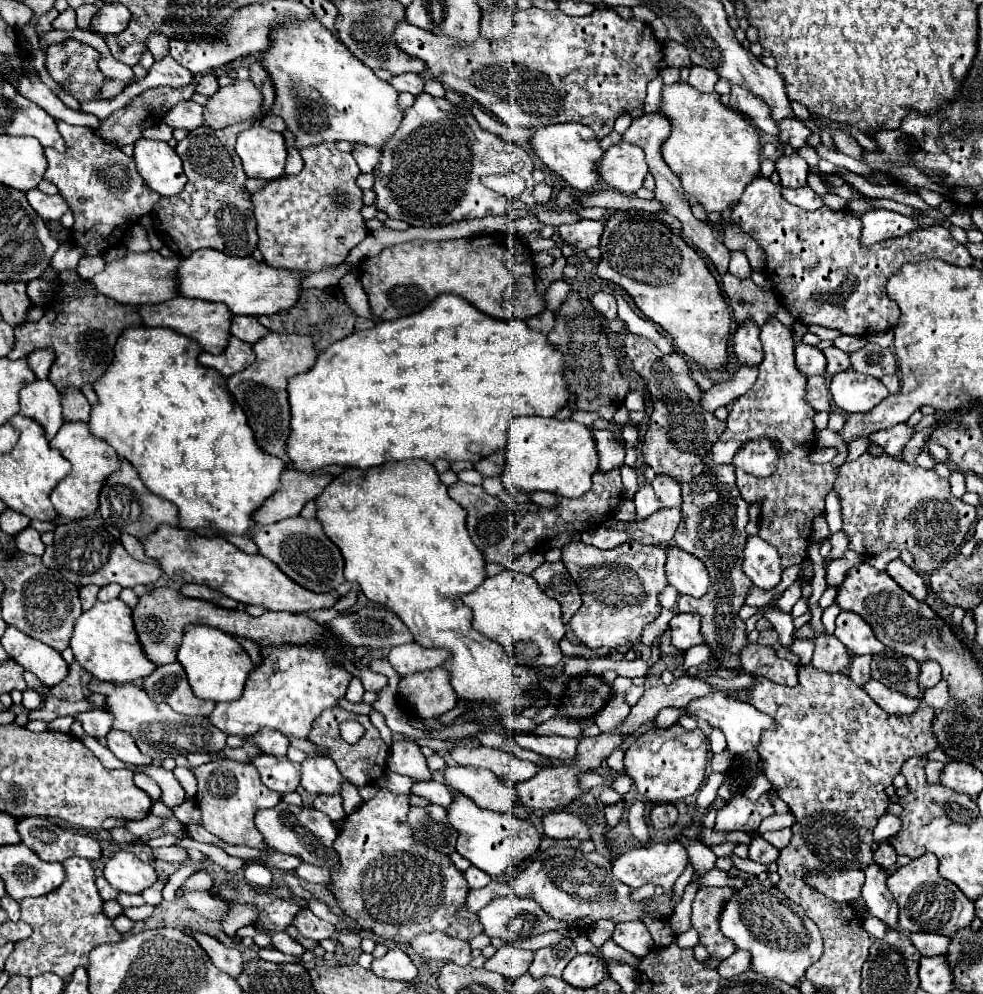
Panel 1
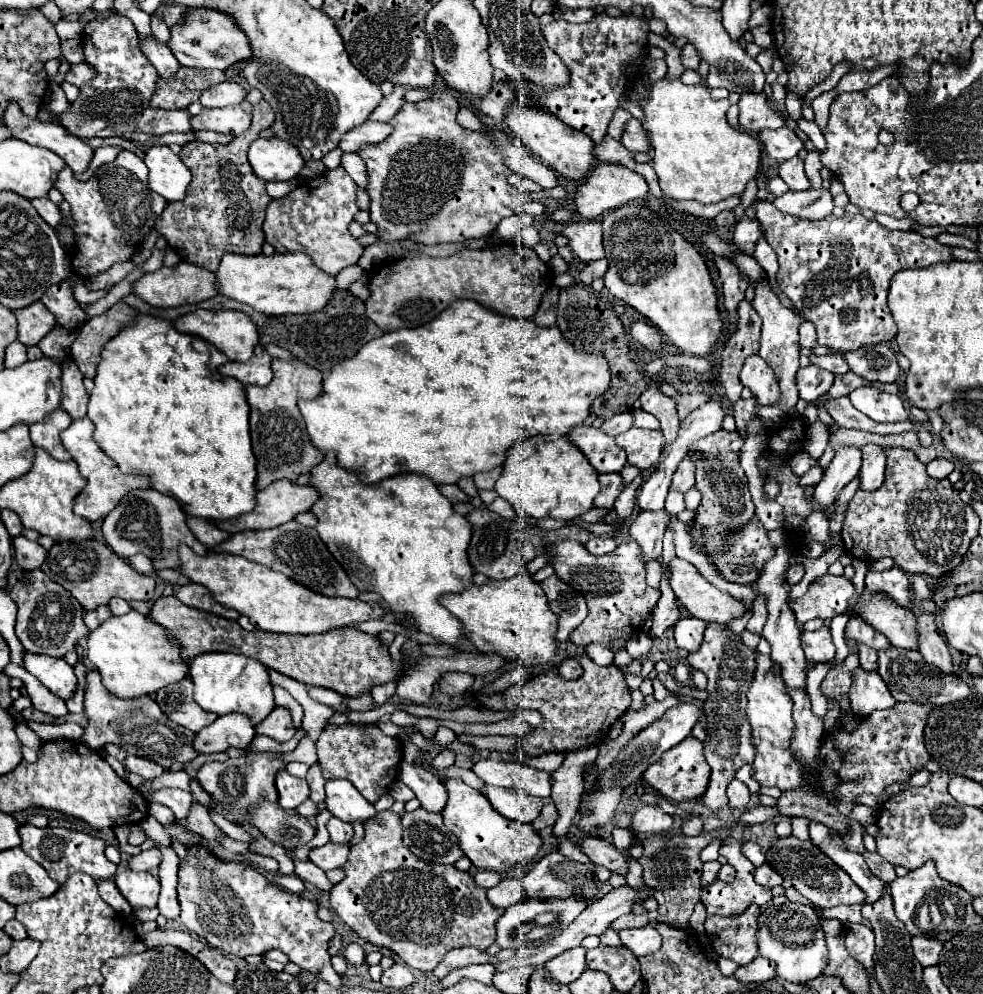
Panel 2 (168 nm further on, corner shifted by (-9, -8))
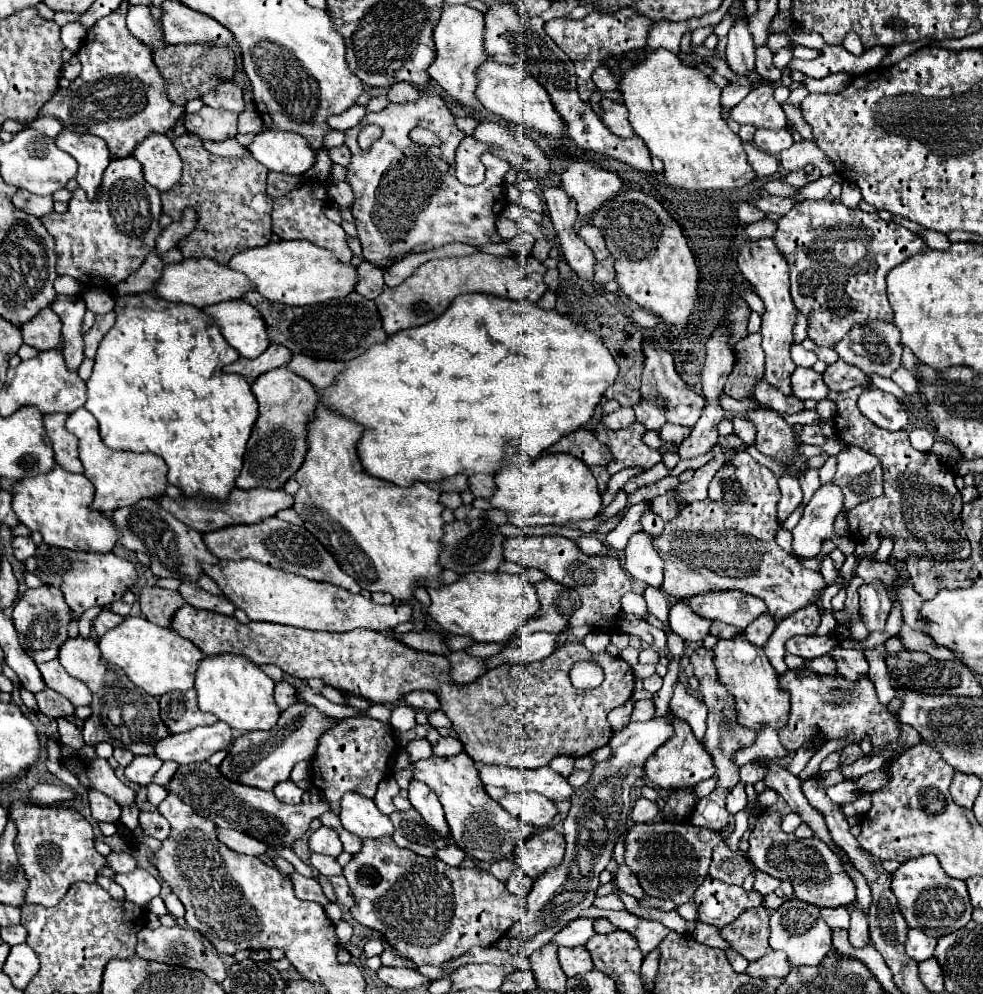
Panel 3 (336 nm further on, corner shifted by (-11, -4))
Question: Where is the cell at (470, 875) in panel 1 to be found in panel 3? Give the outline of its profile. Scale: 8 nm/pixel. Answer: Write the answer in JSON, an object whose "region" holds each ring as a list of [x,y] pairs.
{"region":[[[495,861],[493,865],[491,865],[491,869],[489,869],[489,873],[493,875],[493,877],[497,877],[499,881],[507,881],[507,877],[513,873],[513,869],[515,869],[515,863],[511,863],[511,861]]]}

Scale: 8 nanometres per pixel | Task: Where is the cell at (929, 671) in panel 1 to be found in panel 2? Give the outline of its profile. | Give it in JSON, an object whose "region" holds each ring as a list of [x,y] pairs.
{"region":[[[921,613],[917,617],[917,629],[921,631],[919,639],[919,653],[925,657],[925,661],[933,667],[939,667],[941,673],[953,675],[953,659],[951,651],[945,643],[945,639],[937,633],[935,627],[935,615],[933,613]]]}

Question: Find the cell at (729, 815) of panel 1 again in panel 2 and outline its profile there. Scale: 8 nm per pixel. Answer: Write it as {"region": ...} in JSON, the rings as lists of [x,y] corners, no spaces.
{"region":[[[731,839],[731,841],[725,841],[719,849],[719,855],[723,855],[727,861],[731,861],[731,865],[737,869],[737,875],[735,875],[735,881],[733,883],[721,883],[721,881],[715,881],[711,883],[709,887],[703,889],[703,895],[701,895],[701,901],[705,903],[707,907],[707,913],[709,915],[737,915],[737,911],[743,911],[749,903],[757,903],[759,907],[767,905],[771,901],[771,891],[767,887],[759,887],[753,879],[753,871],[755,871],[755,865],[743,855],[743,843],[745,841],[737,841],[737,839]]]}

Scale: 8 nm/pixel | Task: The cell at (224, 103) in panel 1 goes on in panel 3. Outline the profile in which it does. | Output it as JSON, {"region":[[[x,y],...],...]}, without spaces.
{"region":[[[203,107],[197,113],[185,115],[185,129],[203,141],[225,141],[237,133],[237,115]]]}

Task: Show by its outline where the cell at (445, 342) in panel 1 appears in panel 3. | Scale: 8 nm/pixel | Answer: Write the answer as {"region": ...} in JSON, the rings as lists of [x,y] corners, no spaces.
{"region":[[[467,293],[457,297],[451,303],[451,307],[443,315],[433,319],[431,323],[419,325],[415,329],[399,331],[387,337],[385,343],[379,343],[371,351],[365,351],[361,357],[349,361],[345,371],[337,377],[337,381],[329,389],[325,389],[325,393],[321,395],[321,401],[329,409],[365,427],[365,435],[359,441],[357,451],[369,475],[391,481],[399,487],[409,487],[413,481],[443,481],[457,473],[463,473],[463,475],[491,473],[493,475],[493,473],[499,473],[509,463],[509,459],[519,453],[525,453],[533,459],[539,457],[547,447],[557,443],[563,435],[577,431],[581,425],[585,425],[593,417],[595,407],[601,403],[605,389],[615,383],[617,373],[619,373],[619,367],[613,361],[613,355],[603,345],[603,341],[591,331],[583,329],[583,325],[577,325],[571,319],[559,315],[555,309],[541,309],[539,305],[529,301],[503,299],[503,297],[495,297],[487,293]]]}

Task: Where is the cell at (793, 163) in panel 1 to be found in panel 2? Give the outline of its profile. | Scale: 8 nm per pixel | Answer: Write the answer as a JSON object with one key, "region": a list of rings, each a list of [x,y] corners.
{"region":[[[799,157],[783,161],[779,167],[779,177],[789,185],[791,191],[803,191],[811,187],[809,177],[805,175],[805,169],[803,169],[803,161]]]}

